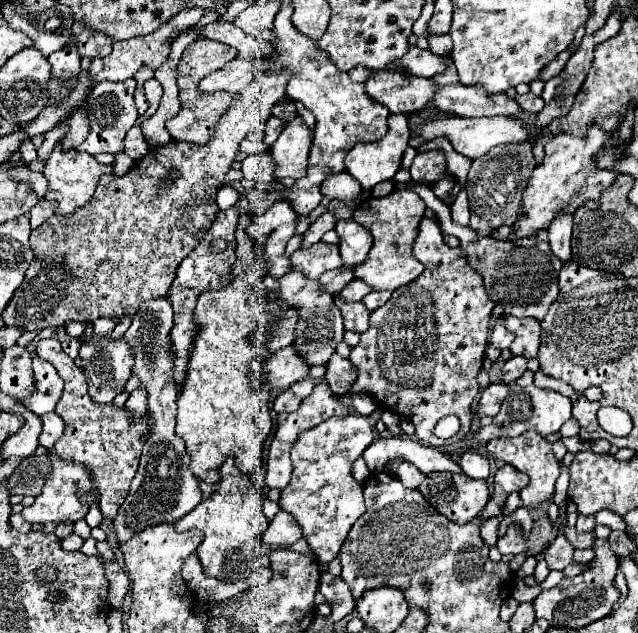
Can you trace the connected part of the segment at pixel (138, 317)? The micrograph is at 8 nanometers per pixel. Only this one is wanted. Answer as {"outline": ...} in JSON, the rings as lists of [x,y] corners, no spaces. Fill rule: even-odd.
{"outline":[[[166,298],[146,300],[134,314],[132,326],[124,334],[132,342],[136,354],[134,374],[142,380],[142,386],[148,390],[148,414],[152,414],[156,430],[148,434],[148,442],[144,444],[140,466],[130,486],[130,494],[126,496],[124,504],[120,506],[114,518],[114,532],[120,542],[128,540],[132,534],[138,534],[140,530],[144,530],[144,526],[180,520],[202,500],[198,478],[188,468],[190,458],[184,448],[184,442],[174,432],[178,392],[174,390],[172,382],[172,350],[168,338],[174,322],[172,316],[172,304]]]}

